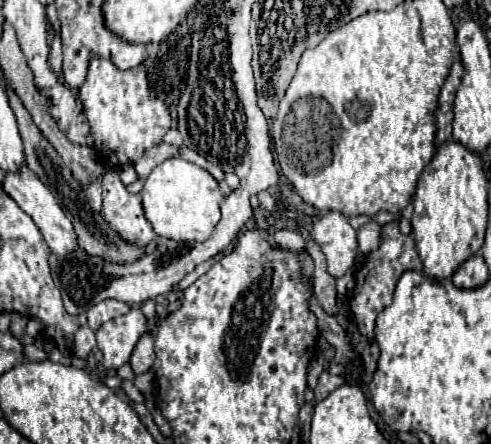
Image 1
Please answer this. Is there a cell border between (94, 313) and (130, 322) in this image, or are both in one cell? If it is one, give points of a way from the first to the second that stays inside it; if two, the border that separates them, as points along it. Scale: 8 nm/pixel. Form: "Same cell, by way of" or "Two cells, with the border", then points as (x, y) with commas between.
Two cells, with the border (96, 332), (103, 323), (115, 317), (120, 317), (129, 311)

